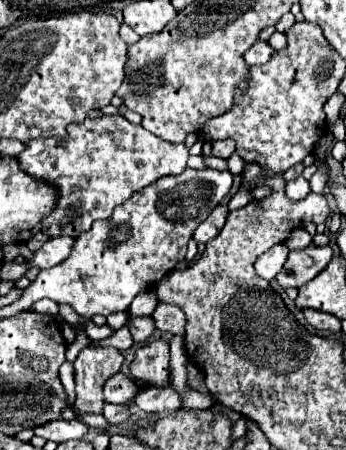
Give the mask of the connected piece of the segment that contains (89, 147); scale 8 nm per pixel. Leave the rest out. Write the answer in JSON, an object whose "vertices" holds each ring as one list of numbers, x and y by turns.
{"vertices":[[121,114,101,116,97,120,87,118,77,126,69,126,69,138,65,142,57,142,57,138,39,138,39,140,27,142,27,150,17,156,23,170,27,170,37,178,53,180,61,190,57,210,53,210,53,214,43,222,43,234,47,234,49,238,55,238,55,236,77,238,81,232,89,230,93,222,107,220,115,210,115,206,121,206,135,192,153,184,157,178,165,174,181,174,187,168,187,158,189,158,189,152,185,144,165,142,153,136,149,130,143,130,143,126,131,124]]}

